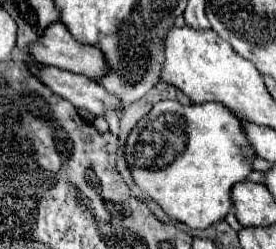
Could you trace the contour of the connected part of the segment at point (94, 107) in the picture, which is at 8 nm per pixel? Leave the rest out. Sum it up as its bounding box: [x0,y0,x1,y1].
[27,65,117,115]

